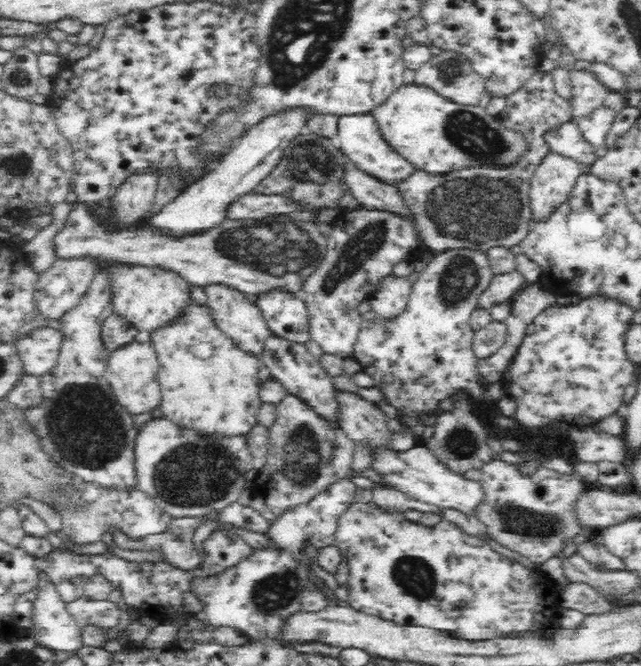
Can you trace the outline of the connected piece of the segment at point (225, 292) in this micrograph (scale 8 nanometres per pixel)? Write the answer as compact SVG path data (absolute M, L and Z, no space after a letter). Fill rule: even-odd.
M224 285L204 287L204 290L207 296L207 304L212 308L218 328L222 329L222 332L230 337L238 348L259 357L266 344L266 339L274 337L275 332L268 328L261 308L258 308L254 299L244 295L239 290Z

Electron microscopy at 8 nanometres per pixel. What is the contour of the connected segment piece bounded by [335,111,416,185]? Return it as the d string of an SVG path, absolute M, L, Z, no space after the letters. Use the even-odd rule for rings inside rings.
M372 111L347 113L340 116L337 119L335 144L351 162L358 165L358 168L394 185L398 180L410 176L410 172L416 168L409 160L406 160L406 157L396 152L396 149L385 139L381 125L378 124L377 120L377 114Z

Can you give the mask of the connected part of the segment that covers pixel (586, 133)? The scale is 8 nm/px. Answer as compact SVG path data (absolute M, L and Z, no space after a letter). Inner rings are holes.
M599 107L591 114L576 119L577 127L582 137L592 148L602 147L604 139L615 120L616 113L610 108Z

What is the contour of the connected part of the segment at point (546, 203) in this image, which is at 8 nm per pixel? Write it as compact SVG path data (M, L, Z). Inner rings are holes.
M548 152L535 168L529 186L530 220L542 222L573 194L584 167L573 158Z

